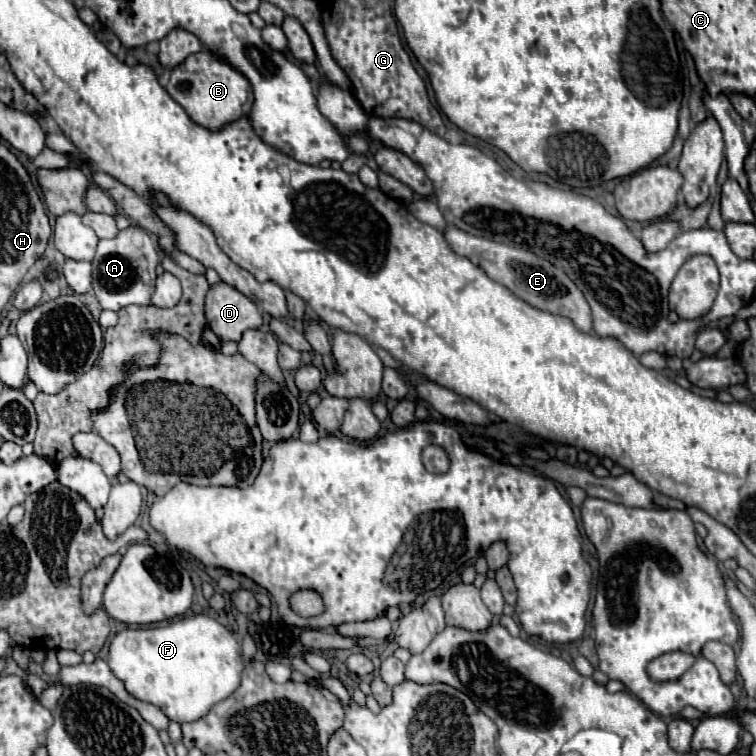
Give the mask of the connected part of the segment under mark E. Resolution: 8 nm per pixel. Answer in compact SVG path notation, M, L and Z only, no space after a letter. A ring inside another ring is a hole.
M449 225L445 229L445 239L455 253L469 257L493 281L499 281L501 285L505 285L523 301L527 301L533 307L539 307L543 311L569 317L577 325L577 329L581 329L585 333L589 333L593 329L593 319L591 319L589 305L587 305L583 293L577 289L577 285L561 269L557 269L549 261L545 261L545 259L541 259L535 253L525 251L525 249L515 249L511 245L497 243L497 241L485 241L485 237L473 237L473 235L457 229L455 225Z

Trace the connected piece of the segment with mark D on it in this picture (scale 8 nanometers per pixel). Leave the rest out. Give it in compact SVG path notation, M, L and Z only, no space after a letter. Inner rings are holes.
M223 281L209 289L205 317L211 331L223 341L239 341L243 331L257 329L263 323L255 303Z

